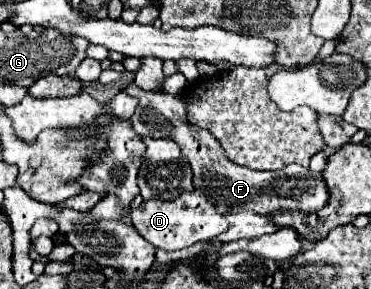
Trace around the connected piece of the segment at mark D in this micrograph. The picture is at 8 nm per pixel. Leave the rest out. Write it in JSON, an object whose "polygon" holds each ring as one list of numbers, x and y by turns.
{"polygon":[[197,189,193,193,183,193,175,201,143,201,141,207,131,211,131,223,137,229,137,233,145,237,151,245,169,251,179,251,195,243,215,239,227,229,225,217,219,215,207,201,207,197]]}

